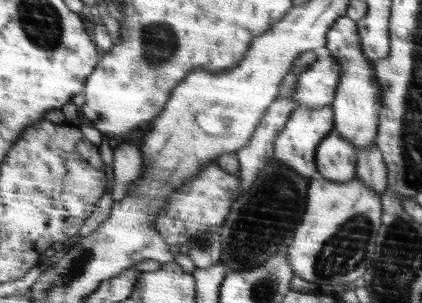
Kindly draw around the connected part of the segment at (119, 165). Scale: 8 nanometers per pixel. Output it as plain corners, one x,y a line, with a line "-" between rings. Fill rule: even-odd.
140,143
118,145
112,155
114,162
109,171
112,176
111,195
114,202
126,197
130,183
138,180
143,169
143,156

